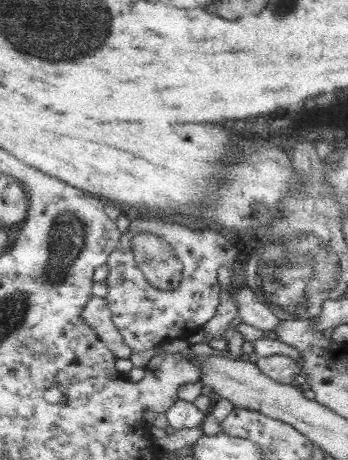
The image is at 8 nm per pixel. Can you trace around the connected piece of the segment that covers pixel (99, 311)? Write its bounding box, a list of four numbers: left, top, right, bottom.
[82,296,131,358]

